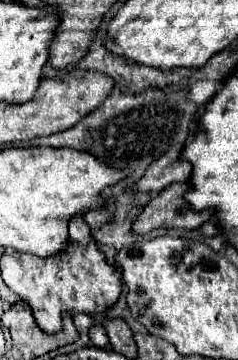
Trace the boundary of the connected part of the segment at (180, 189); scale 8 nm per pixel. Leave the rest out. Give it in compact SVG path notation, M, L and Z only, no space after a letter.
M173 183L165 187L155 199L151 199L143 211L139 213L137 221L133 223L133 231L137 235L145 235L160 227L177 227L177 229L195 230L205 221L213 217L209 211L193 211L183 201L183 193L189 189L187 183Z

